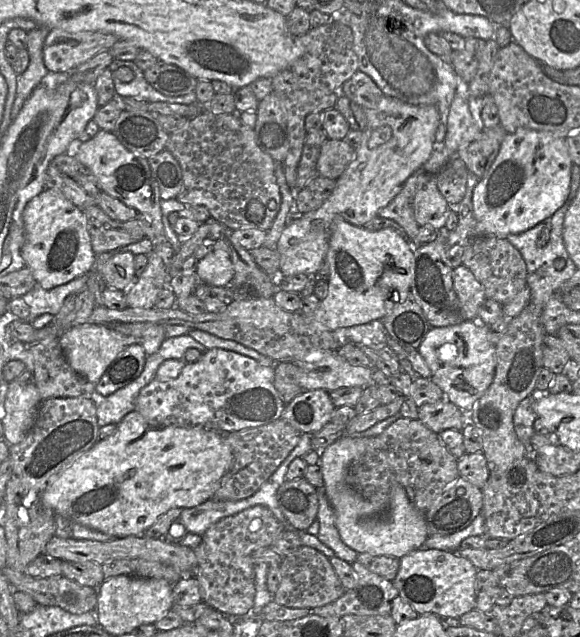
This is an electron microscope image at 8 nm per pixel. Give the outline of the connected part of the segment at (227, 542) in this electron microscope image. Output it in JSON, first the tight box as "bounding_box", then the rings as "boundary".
{"bounding_box":[193,505,284,617],"boundary":[[[262,505],[222,518],[210,526],[194,549],[197,566],[193,577],[199,582],[202,602],[228,617],[250,615],[255,597],[255,564],[252,554],[258,549],[271,547],[284,530],[284,525],[272,511]]]}

